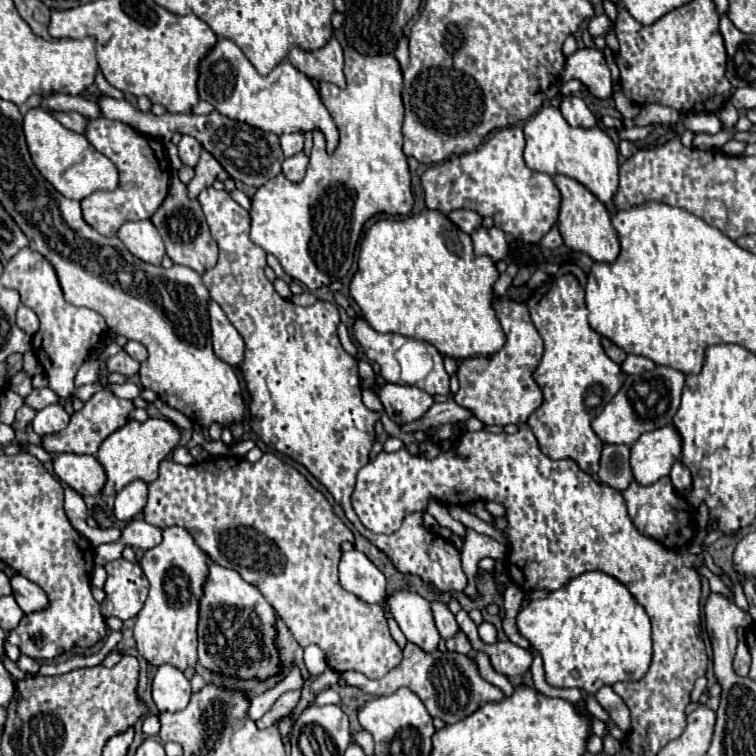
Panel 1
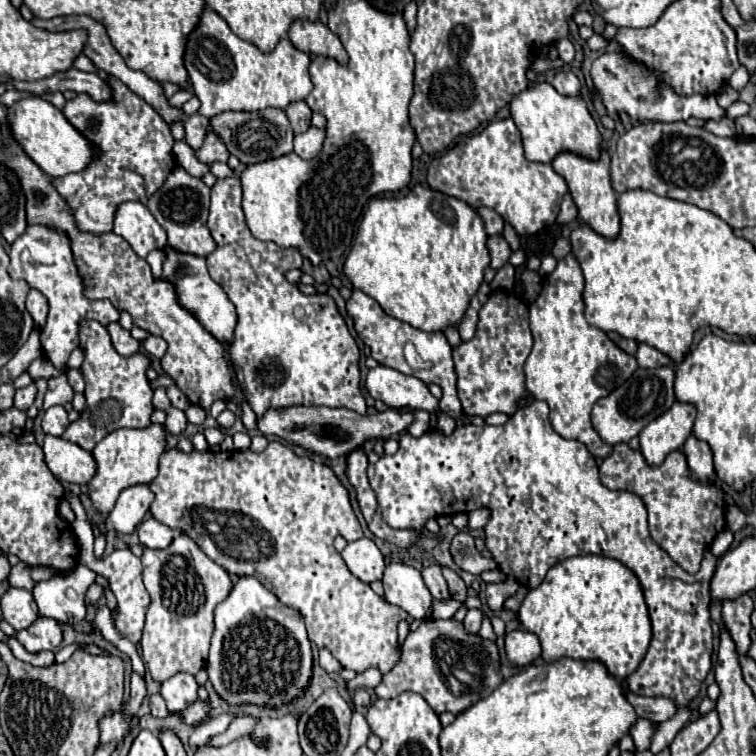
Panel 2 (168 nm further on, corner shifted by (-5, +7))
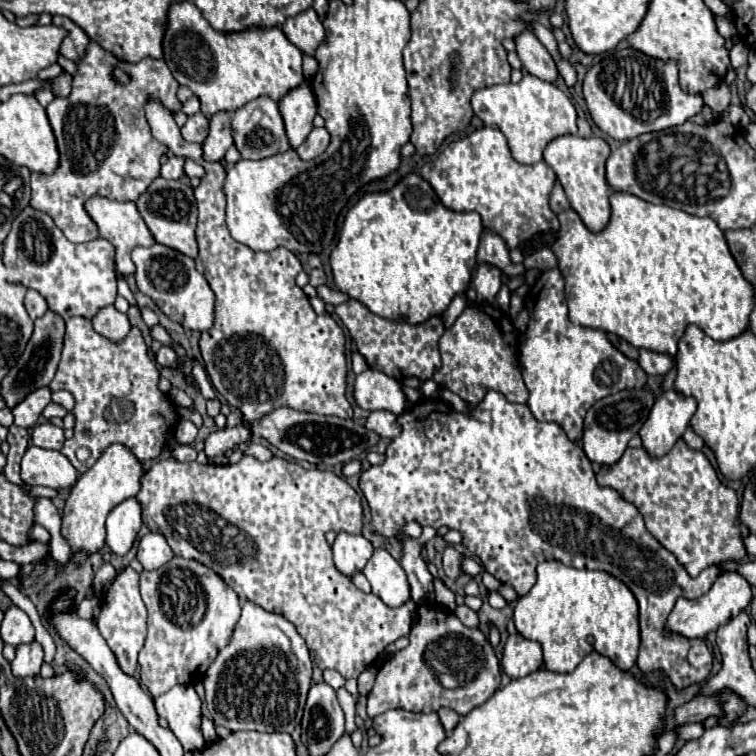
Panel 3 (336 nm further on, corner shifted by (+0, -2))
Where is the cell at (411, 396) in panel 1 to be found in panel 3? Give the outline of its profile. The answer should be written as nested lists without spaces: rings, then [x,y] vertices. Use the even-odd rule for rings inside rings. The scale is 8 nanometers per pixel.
[[[367,369],[357,375],[353,397],[355,403],[367,411],[385,409],[399,415],[407,405],[401,385],[383,371],[373,371],[373,369]]]

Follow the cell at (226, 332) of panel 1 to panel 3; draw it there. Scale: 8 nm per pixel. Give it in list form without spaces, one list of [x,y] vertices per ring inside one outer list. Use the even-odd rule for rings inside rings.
[[[153,243],[151,247],[135,247],[131,259],[137,267],[135,269],[137,289],[151,297],[169,319],[193,331],[209,329],[209,323],[213,323],[213,291],[207,279],[195,269],[195,261],[191,257],[167,245]]]

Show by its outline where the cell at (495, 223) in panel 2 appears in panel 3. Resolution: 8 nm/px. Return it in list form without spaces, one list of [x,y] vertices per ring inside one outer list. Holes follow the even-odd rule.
[[[485,233],[479,241],[479,249],[477,249],[477,263],[485,263],[485,265],[493,265],[499,271],[503,271],[507,277],[515,277],[519,273],[523,273],[521,265],[511,263],[509,259],[509,251],[503,243],[501,237],[493,235],[493,233]]]

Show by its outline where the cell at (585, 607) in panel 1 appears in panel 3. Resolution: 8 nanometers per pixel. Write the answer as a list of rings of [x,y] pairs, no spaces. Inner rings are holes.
[[[559,561],[537,565],[537,583],[515,607],[517,631],[541,643],[545,667],[555,673],[573,673],[589,651],[597,651],[623,671],[637,661],[639,651],[639,607],[625,583],[605,571],[567,567]],[[593,637],[593,645],[587,641]]]

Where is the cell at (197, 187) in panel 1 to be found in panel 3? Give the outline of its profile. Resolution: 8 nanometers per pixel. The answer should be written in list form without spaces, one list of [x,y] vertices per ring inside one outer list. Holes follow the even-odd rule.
[[[219,111],[211,117],[211,129],[209,129],[209,137],[203,143],[203,151],[205,151],[205,159],[213,159],[213,161],[221,161],[225,151],[233,145],[233,137],[231,137],[231,119],[233,113],[231,111]]]

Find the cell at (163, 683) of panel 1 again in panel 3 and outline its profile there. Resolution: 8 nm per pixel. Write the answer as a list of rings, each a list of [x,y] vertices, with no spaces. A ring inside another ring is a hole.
[[[175,685],[165,695],[155,699],[159,717],[169,721],[171,731],[181,741],[185,751],[197,751],[205,747],[201,733],[201,699],[193,685]]]

